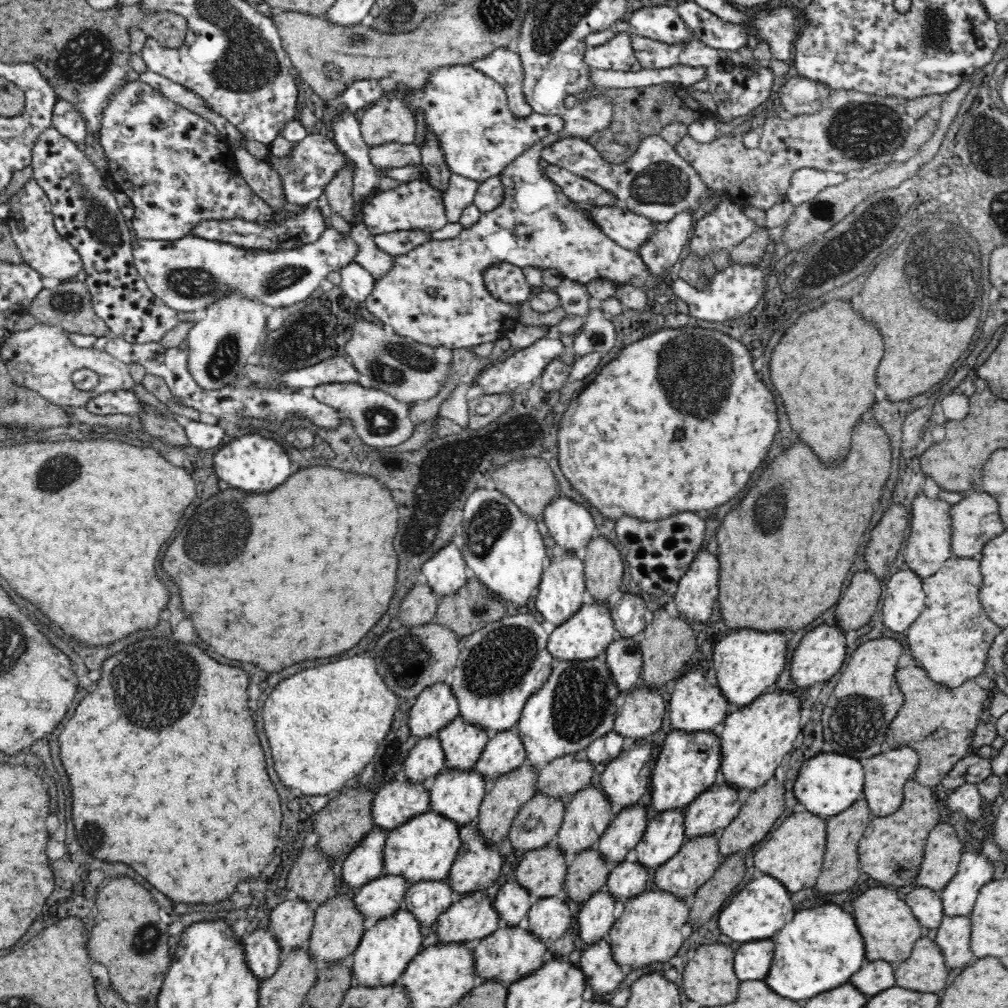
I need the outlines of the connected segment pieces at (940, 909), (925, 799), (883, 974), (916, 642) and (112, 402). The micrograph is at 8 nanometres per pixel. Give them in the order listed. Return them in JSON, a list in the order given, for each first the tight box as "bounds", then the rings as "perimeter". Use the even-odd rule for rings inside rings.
[{"bounds":[904,886,944,928],"perimeter":[[[917,886],[908,891],[904,901],[912,909],[920,926],[926,928],[939,928],[944,918],[944,905],[940,898],[940,892],[928,887]]]},{"bounds":[858,779,940,887],"perimeter":[[[908,779],[904,784],[904,798],[900,808],[894,814],[872,819],[865,828],[858,844],[862,870],[870,878],[896,887],[914,883],[914,878],[922,864],[926,838],[934,826],[940,823],[939,812],[934,789]]]},{"bounds":[852,962,896,996],"perimeter":[[[866,962],[864,968],[854,974],[852,978],[862,992],[866,992],[868,996],[874,996],[886,988],[896,986],[896,978],[894,978],[894,970],[888,962]]]},{"bounds":[905,555,1000,688],"perimeter":[[[952,555],[936,574],[922,579],[922,583],[926,610],[905,630],[908,646],[934,682],[956,688],[984,670],[990,642],[1000,634],[1000,628],[980,606],[978,590],[983,588],[983,577],[979,558]]]},{"bounds":[86,390,142,415],"perimeter":[[[114,390],[114,392],[104,392],[96,398],[90,398],[86,409],[92,414],[138,415],[142,412],[142,403],[133,391]]]}]

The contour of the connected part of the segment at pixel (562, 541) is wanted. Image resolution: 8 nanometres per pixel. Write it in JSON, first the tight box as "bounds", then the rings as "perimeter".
{"bounds":[543,497,598,555],"perimeter":[[[555,497],[543,513],[550,538],[565,552],[583,555],[588,544],[598,536],[593,516],[573,499]]]}

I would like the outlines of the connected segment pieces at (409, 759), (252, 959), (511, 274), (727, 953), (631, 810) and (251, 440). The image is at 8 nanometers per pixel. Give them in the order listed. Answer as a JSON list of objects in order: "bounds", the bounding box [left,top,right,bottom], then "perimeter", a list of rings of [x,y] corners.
[{"bounds":[404,736,445,784],"perimeter":[[[435,736],[420,738],[404,761],[404,774],[408,782],[430,784],[429,781],[445,769],[445,754],[440,739]]]},{"bounds":[242,928,283,982],"perimeter":[[[270,928],[256,929],[242,943],[247,967],[259,982],[275,974],[283,953]]]},{"bounds":[484,262,535,303],"perimeter":[[[496,262],[484,270],[484,287],[494,299],[506,303],[530,301],[535,290],[526,281],[522,269],[506,262]]]},{"bounds":[682,944,738,1007],"perimeter":[[[702,944],[686,962],[682,972],[684,993],[700,1007],[725,1006],[738,998],[738,978],[734,974],[734,948],[726,944]]]},{"bounds":[598,802,648,864],"perimeter":[[[640,802],[616,812],[600,837],[598,850],[601,857],[605,861],[613,860],[614,864],[620,864],[633,856],[633,850],[648,824],[646,816],[646,809]]]},{"bounds":[213,433,298,494],"perimeter":[[[254,433],[236,437],[219,448],[213,458],[213,470],[220,484],[228,484],[228,488],[237,488],[248,494],[260,494],[284,484],[298,468],[292,468],[289,454],[276,441]]]}]

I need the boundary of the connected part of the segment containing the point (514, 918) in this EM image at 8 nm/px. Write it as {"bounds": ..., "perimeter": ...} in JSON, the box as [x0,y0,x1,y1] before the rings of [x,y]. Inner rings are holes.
{"bounds":[494,883,534,926],"perimeter":[[[505,883],[495,896],[494,906],[501,925],[518,926],[524,923],[534,899],[520,884]]]}

